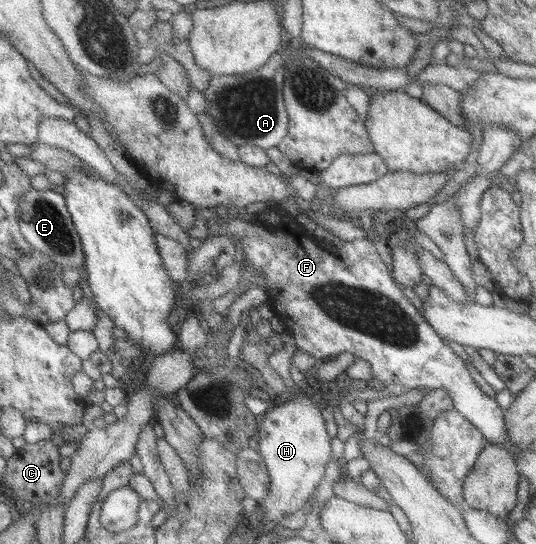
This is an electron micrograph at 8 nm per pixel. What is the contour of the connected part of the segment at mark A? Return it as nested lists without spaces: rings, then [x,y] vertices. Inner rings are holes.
[[[275,52],[254,72],[234,76],[210,77],[202,91],[207,104],[205,112],[218,132],[233,145],[254,145],[261,149],[276,146],[287,131],[287,112],[280,96],[284,80],[283,52]]]

